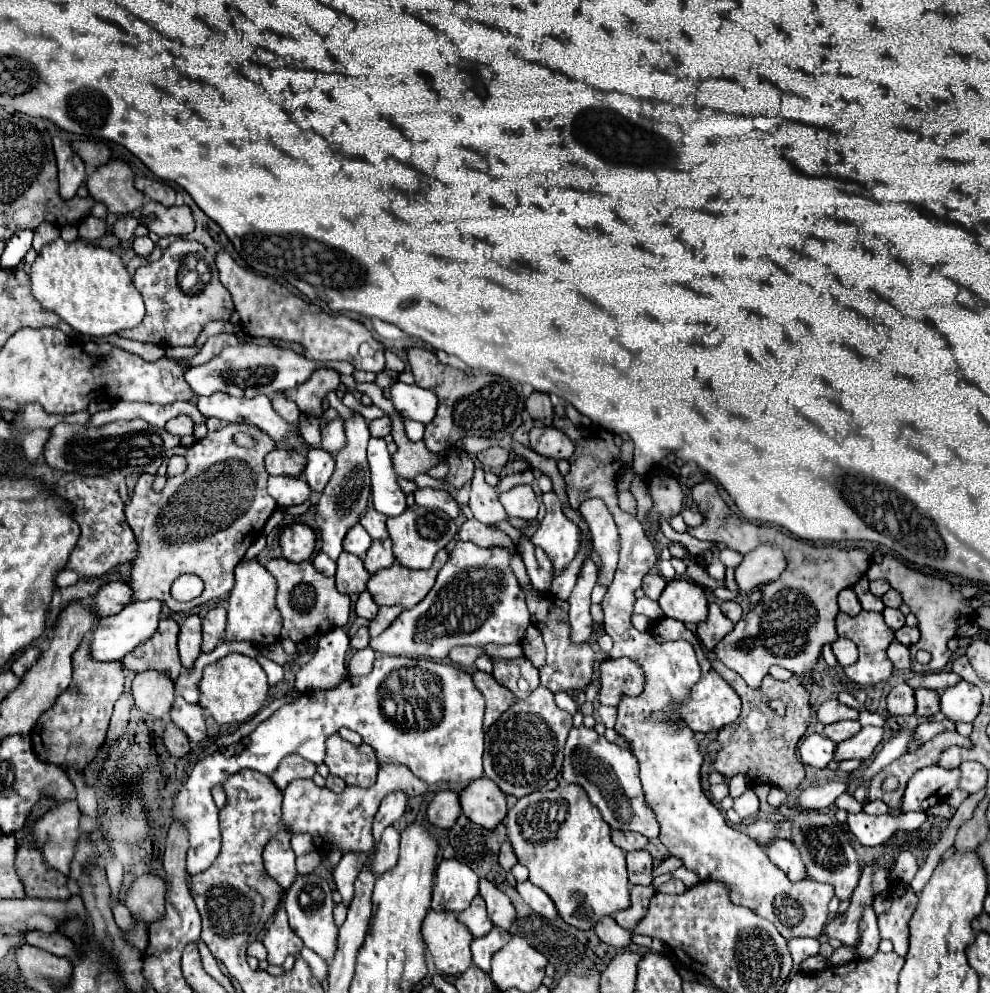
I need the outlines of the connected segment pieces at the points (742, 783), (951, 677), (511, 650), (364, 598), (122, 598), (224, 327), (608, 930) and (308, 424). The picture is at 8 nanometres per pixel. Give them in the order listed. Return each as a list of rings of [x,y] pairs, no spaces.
[[[735,775],[735,777],[731,777],[731,779],[729,779],[729,789],[731,789],[731,797],[733,797],[733,799],[739,797],[739,795],[743,795],[743,793],[749,789],[749,783],[747,783],[745,775]]]
[[[939,671],[939,673],[917,673],[909,679],[909,685],[913,689],[933,689],[933,691],[943,691],[947,687],[953,687],[961,681],[959,675],[955,675],[953,671]]]
[[[520,644],[515,645],[486,645],[484,649],[489,655],[494,657],[502,657],[513,659],[524,654],[522,646]]]
[[[363,591],[361,595],[359,595],[359,599],[357,599],[357,603],[355,603],[355,613],[357,613],[357,617],[363,617],[363,619],[373,619],[375,615],[377,615],[377,603],[373,603],[373,599],[371,599],[371,595],[367,593],[367,591]]]
[[[111,581],[99,589],[99,593],[91,601],[91,607],[99,617],[107,617],[119,613],[125,605],[131,603],[131,599],[133,589],[125,581]]]
[[[211,321],[207,323],[205,329],[201,331],[195,347],[201,347],[207,337],[213,337],[213,335],[217,335],[217,333],[235,333],[235,327],[233,327],[229,321]]]
[[[613,917],[601,919],[601,923],[597,923],[595,927],[595,933],[603,943],[617,947],[617,949],[627,949],[631,945],[631,933],[617,927],[617,921]]]
[[[301,415],[299,417],[299,429],[301,429],[301,437],[305,437],[305,441],[311,447],[319,447],[321,445],[321,431],[319,431],[319,419],[309,417],[309,415]]]

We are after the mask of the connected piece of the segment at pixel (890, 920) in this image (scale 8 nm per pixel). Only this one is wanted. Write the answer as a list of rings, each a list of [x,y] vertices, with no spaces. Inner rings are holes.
[[[899,883],[895,887],[895,893],[891,893],[891,911],[885,915],[879,915],[879,933],[883,939],[889,939],[895,947],[895,953],[899,957],[907,955],[907,943],[909,943],[909,919],[917,907],[917,895],[909,889],[909,885]]]

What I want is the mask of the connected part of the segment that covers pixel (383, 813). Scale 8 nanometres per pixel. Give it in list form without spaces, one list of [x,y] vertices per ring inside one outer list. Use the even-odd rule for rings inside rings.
[[[395,791],[393,795],[387,795],[383,801],[381,801],[381,807],[375,815],[375,827],[373,827],[373,839],[375,839],[375,847],[381,839],[381,833],[385,827],[393,825],[405,811],[405,805],[407,805],[407,795],[401,795],[401,791]]]

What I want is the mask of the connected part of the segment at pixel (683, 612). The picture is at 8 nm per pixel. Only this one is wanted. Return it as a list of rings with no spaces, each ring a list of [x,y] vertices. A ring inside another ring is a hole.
[[[669,581],[659,597],[659,605],[667,617],[679,619],[685,625],[697,625],[707,619],[705,589],[693,581]]]

